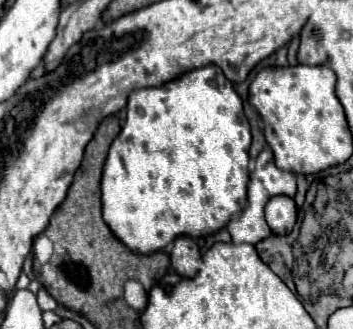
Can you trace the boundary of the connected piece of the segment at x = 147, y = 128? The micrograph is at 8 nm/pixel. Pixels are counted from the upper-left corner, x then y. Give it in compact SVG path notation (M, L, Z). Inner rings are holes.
M209 65L203 69L195 69L191 73L185 73L183 77L163 85L163 87L151 87L151 89L137 89L129 95L129 103L127 103L127 119L125 125L121 129L121 133L117 135L117 139L113 141L107 161L103 165L103 177L101 177L101 203L103 203L103 219L109 225L109 229L113 231L113 235L127 245L133 253L141 253L141 255L149 255L155 251L165 249L171 241L175 241L175 237L179 235L187 235L187 237L207 237L217 233L221 227L225 227L231 219L233 213L241 211L247 203L247 183L249 183L249 147L251 147L251 131L249 131L249 123L247 119L243 119L243 103L239 99L239 95L235 93L231 81L221 73L219 67Z

